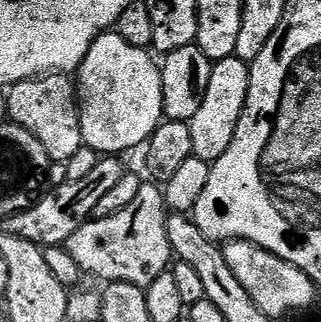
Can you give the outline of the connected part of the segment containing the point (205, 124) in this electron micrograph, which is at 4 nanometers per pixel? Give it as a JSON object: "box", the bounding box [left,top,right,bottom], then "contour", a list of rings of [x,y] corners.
{"box":[188,56,250,163],"contour":[[[235,56],[213,65],[210,84],[202,100],[202,108],[198,108],[198,116],[194,116],[188,123],[190,137],[194,139],[192,153],[206,163],[218,161],[226,152],[226,148],[230,148],[234,132],[238,132],[238,120],[244,111],[250,84],[249,69],[249,63]]]}

